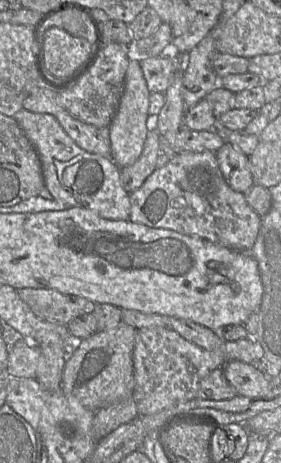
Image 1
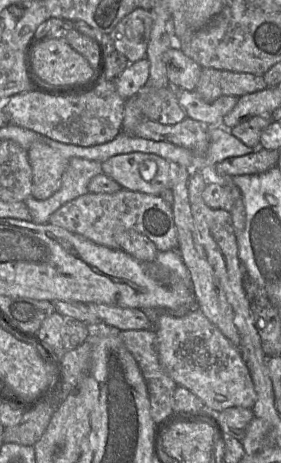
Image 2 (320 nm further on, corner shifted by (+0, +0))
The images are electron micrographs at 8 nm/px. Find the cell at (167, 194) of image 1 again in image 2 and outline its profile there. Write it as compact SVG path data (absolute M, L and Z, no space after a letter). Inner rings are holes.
M123 188L112 194L89 192L61 206L50 216L48 223L112 249L119 249L116 235L133 230L149 238L159 252L178 250L178 233L172 205L167 204L160 195Z

